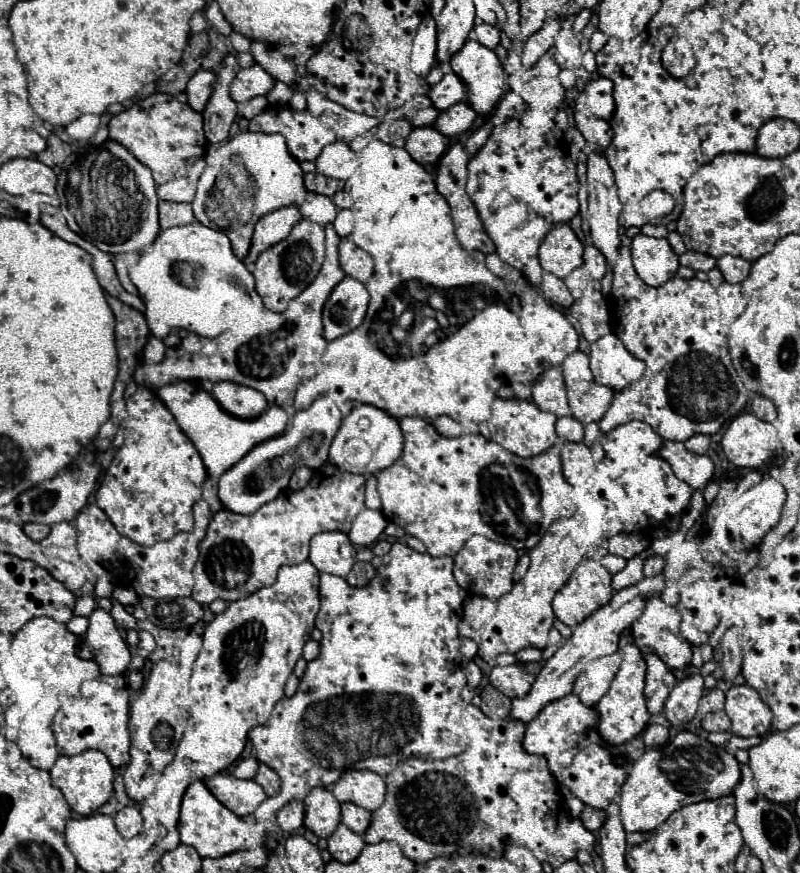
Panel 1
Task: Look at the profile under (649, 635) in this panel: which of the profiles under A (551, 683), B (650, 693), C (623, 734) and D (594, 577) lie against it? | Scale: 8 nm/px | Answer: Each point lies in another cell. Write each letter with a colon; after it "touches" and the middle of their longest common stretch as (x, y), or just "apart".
A: touches (643, 606)
B: touches (662, 661)
C: touches (638, 649)
D: apart

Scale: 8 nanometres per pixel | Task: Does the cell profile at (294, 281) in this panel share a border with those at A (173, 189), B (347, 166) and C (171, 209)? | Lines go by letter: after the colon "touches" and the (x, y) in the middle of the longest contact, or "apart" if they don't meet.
A: apart
B: apart
C: apart

